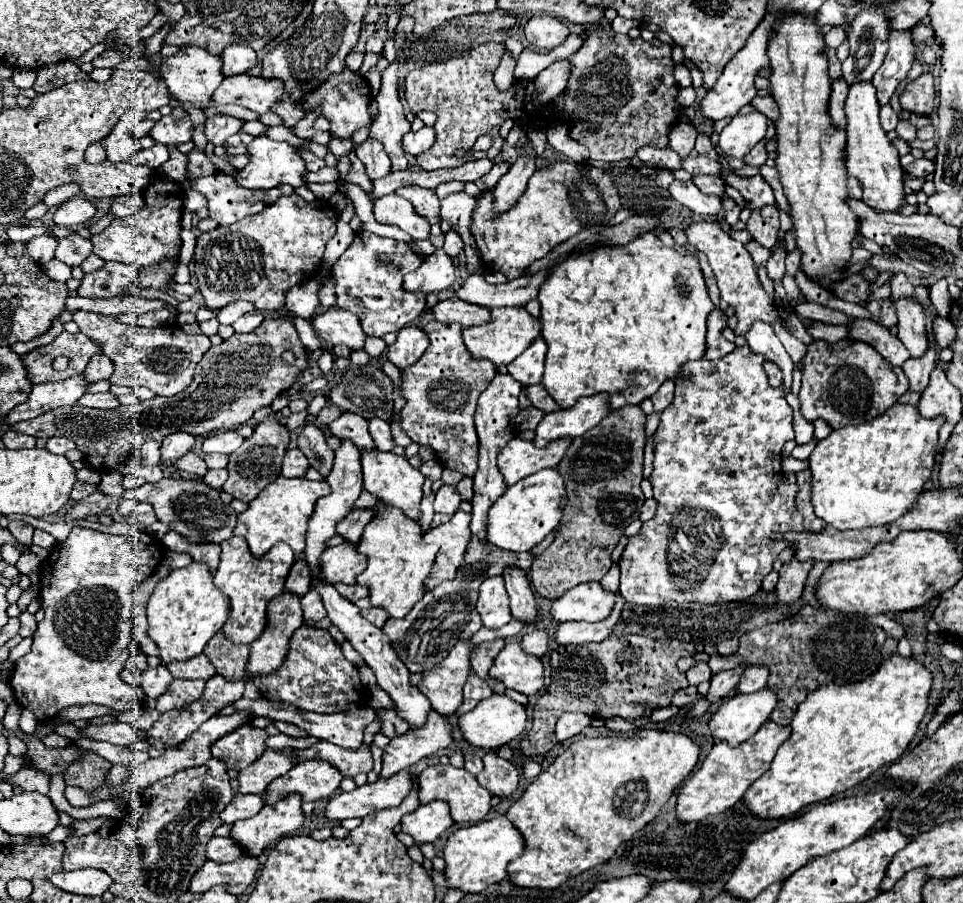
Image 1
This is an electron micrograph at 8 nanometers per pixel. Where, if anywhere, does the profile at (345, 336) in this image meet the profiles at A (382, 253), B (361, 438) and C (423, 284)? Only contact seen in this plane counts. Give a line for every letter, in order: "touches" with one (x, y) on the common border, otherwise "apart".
A: touches (355, 315)
B: apart
C: apart

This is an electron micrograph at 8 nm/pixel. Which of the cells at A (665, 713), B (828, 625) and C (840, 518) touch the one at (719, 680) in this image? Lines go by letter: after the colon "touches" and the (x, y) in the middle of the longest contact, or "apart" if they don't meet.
A: apart
B: touches (729, 670)
C: apart

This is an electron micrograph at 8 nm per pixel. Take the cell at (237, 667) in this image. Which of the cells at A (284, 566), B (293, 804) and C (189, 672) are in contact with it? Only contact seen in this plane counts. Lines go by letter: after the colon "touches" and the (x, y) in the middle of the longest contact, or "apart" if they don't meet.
A: touches (233, 641)
B: apart
C: touches (210, 661)

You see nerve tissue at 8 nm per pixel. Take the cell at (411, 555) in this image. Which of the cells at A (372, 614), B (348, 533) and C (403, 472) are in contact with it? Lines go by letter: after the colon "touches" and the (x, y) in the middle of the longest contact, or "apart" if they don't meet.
A: touches (383, 609)
B: touches (365, 526)
C: touches (402, 510)

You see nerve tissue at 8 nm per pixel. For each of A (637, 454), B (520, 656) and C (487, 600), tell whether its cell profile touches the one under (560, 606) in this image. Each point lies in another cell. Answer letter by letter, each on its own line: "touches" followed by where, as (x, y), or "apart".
A: touches (575, 585)
B: apart
C: apart

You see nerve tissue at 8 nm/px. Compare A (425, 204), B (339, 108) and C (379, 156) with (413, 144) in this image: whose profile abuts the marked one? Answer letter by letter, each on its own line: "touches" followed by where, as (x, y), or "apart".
A: apart
B: apart
C: apart

